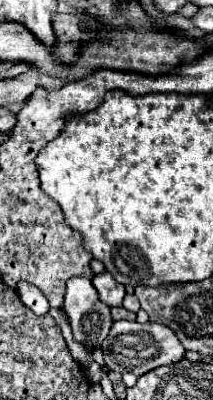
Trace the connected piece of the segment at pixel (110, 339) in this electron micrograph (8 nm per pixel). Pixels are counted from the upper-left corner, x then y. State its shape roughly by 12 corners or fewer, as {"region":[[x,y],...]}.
{"region":[[118,321],[102,341],[106,369],[144,375],[184,347],[158,323]]}

